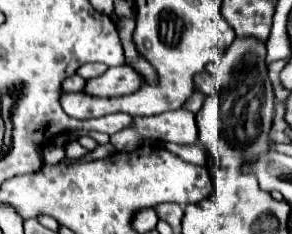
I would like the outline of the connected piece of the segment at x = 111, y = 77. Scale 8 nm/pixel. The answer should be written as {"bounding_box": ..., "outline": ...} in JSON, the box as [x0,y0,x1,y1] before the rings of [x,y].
{"bounding_box":[85,66,143,96],"outline":[[[117,66],[109,68],[103,76],[87,80],[85,92],[93,96],[123,96],[123,94],[133,94],[143,86],[143,76],[137,74],[129,66]]]}

